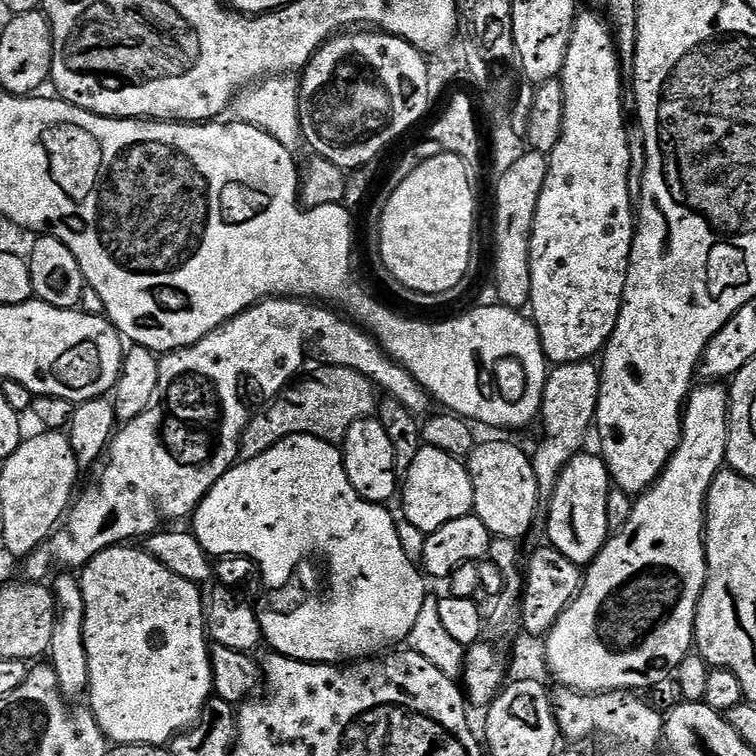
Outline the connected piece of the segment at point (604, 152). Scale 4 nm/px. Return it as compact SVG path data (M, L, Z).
M581 11L576 18L576 25L572 27L570 46L566 50L564 70L558 79L564 86L564 125L562 138L558 138L551 145L552 152L548 156L548 173L546 182L542 186L542 194L538 198L538 206L534 214L532 227L532 241L530 242L530 319L535 324L544 355L553 365L581 364L584 360L592 360L603 353L605 344L612 337L614 326L620 317L620 308L624 305L624 287L628 273L628 259L632 253L632 238L634 235L634 198L628 189L628 175L630 174L630 149L627 146L626 116L624 116L624 88L626 92L626 76L620 73L622 61L617 52L616 38L609 21L603 15L595 16L592 12Z

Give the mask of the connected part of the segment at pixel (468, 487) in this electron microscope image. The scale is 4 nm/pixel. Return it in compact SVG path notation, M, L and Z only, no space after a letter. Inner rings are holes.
M420 447L418 458L414 458L410 470L402 477L402 496L403 492L403 519L426 534L437 532L446 526L446 522L454 522L454 518L462 518L473 511L474 486L467 463L461 457L451 456L437 448Z

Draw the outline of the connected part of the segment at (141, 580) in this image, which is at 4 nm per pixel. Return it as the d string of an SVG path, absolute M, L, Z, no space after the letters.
M117 546L102 550L89 564L85 564L79 573L80 589L84 595L86 606L86 622L84 623L84 645L88 659L88 690L87 703L90 705L92 717L113 745L122 744L155 744L157 746L171 745L172 740L180 733L186 732L194 726L204 712L210 697L213 695L212 686L212 654L208 629L205 627L206 596L201 585L194 581L174 574L167 569L156 557L152 557L143 547Z

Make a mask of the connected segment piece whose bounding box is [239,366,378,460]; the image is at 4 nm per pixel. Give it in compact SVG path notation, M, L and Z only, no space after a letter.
M324 366L319 370L320 380L297 379L263 411L253 416L248 429L240 437L240 460L258 458L258 454L266 454L270 446L298 434L317 436L339 445L354 422L371 417L377 411L378 389L358 370L335 366Z

